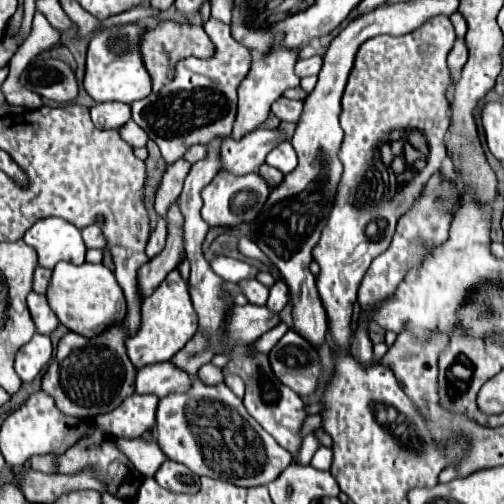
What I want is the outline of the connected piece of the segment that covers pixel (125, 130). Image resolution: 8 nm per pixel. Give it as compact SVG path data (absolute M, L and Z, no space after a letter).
M129 121L125 127L121 127L121 137L125 137L125 141L135 147L145 147L149 141L149 135L135 121Z

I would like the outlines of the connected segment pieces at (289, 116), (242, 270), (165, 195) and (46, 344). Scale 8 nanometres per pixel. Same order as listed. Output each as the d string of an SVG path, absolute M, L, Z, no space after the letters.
M279 97L271 111L281 119L281 121L287 121L287 123L299 123L301 119L301 113L303 113L303 101L293 101L293 99L287 99L287 97Z
M217 257L211 261L211 267L219 277L223 277L225 281L231 281L231 283L255 279L259 273L259 269L255 265L251 265L247 261L237 261L231 257Z
M181 159L181 161L177 161L177 163L173 165L173 169L169 171L167 181L161 181L159 191L157 191L157 199L155 199L155 211L161 213L163 217L165 217L167 209L169 209L169 205L181 195L181 191L183 191L183 181L185 181L189 169L191 169L191 163L185 161L185 159Z
M35 333L29 343L25 343L15 357L15 371L23 383L31 383L51 361L53 345L47 335Z

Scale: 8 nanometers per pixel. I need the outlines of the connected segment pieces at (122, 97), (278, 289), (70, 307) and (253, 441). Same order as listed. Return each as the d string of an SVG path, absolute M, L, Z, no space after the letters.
M125 23L125 25L113 25L103 27L97 31L89 41L87 51L87 71L85 71L85 91L97 101L121 101L121 103L133 103L151 93L151 77L145 69L145 63L141 59L141 35L145 27L143 23Z
M277 281L273 287L271 287L271 293L269 293L269 309L277 309L277 313L285 307L287 303L287 297L289 297L289 289L287 289L287 283L285 281Z
M61 261L53 269L51 285L47 289L47 299L59 321L73 333L79 333L83 337L97 337L105 329L117 325L123 321L127 307L125 307L125 297L115 281L115 275L109 267L103 263L83 263L83 265L73 265Z
M195 379L193 389L189 389L189 393L173 393L169 397L163 397L161 405L157 407L157 433L159 433L157 441L169 459L183 463L199 477L207 475L241 487L271 483L291 463L289 453L257 421L253 421L243 401L235 397L225 383L209 387L203 385L199 379Z

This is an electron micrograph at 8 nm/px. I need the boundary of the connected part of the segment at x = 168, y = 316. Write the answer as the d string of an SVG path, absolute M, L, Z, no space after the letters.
M173 269L161 281L161 285L143 301L141 329L133 339L127 339L125 343L127 355L137 369L151 365L151 363L167 361L185 347L185 343L195 335L195 331L197 331L197 313L191 305L187 281L181 277L179 269Z

